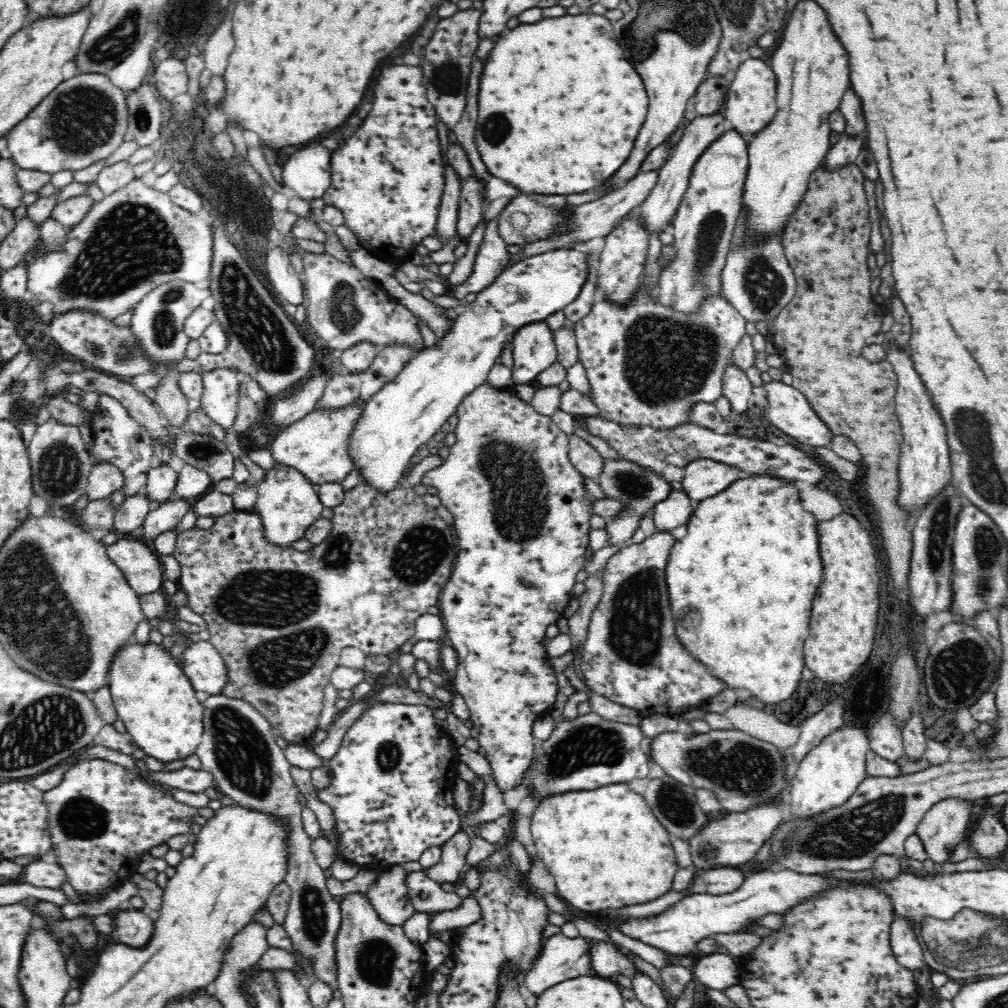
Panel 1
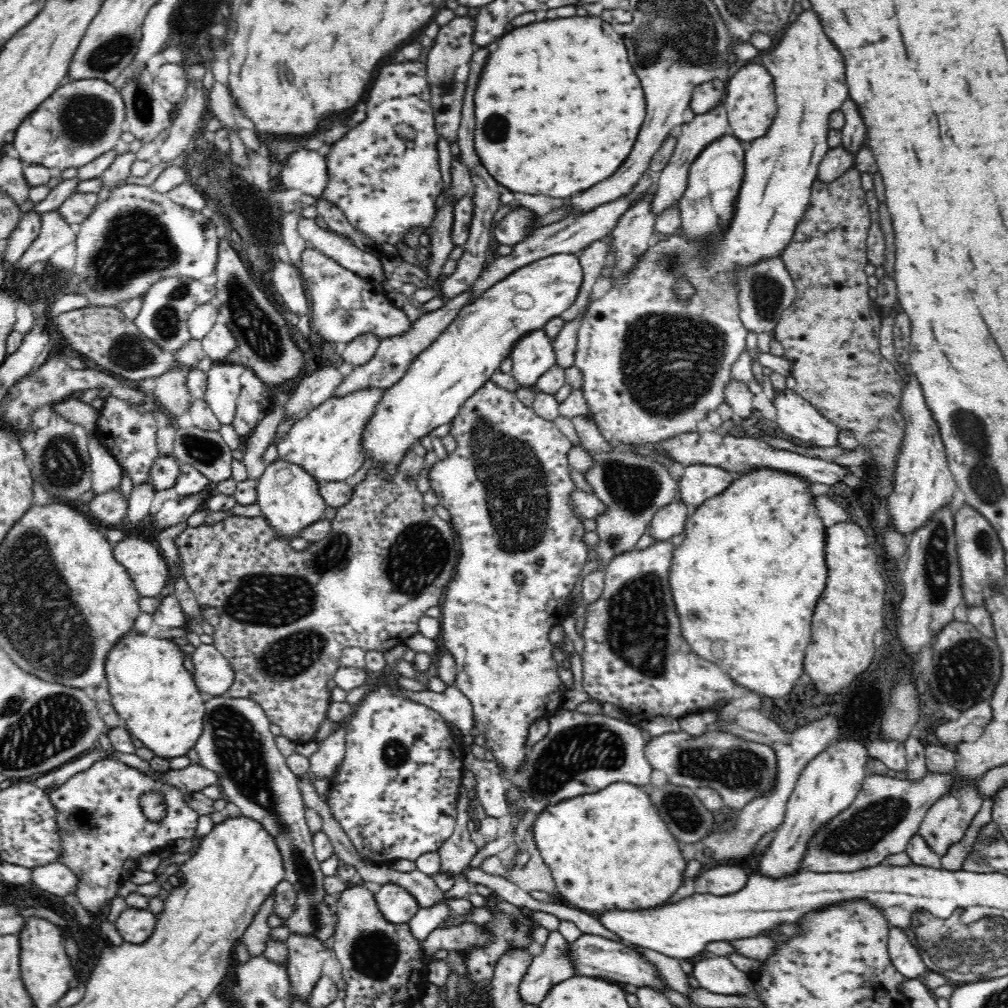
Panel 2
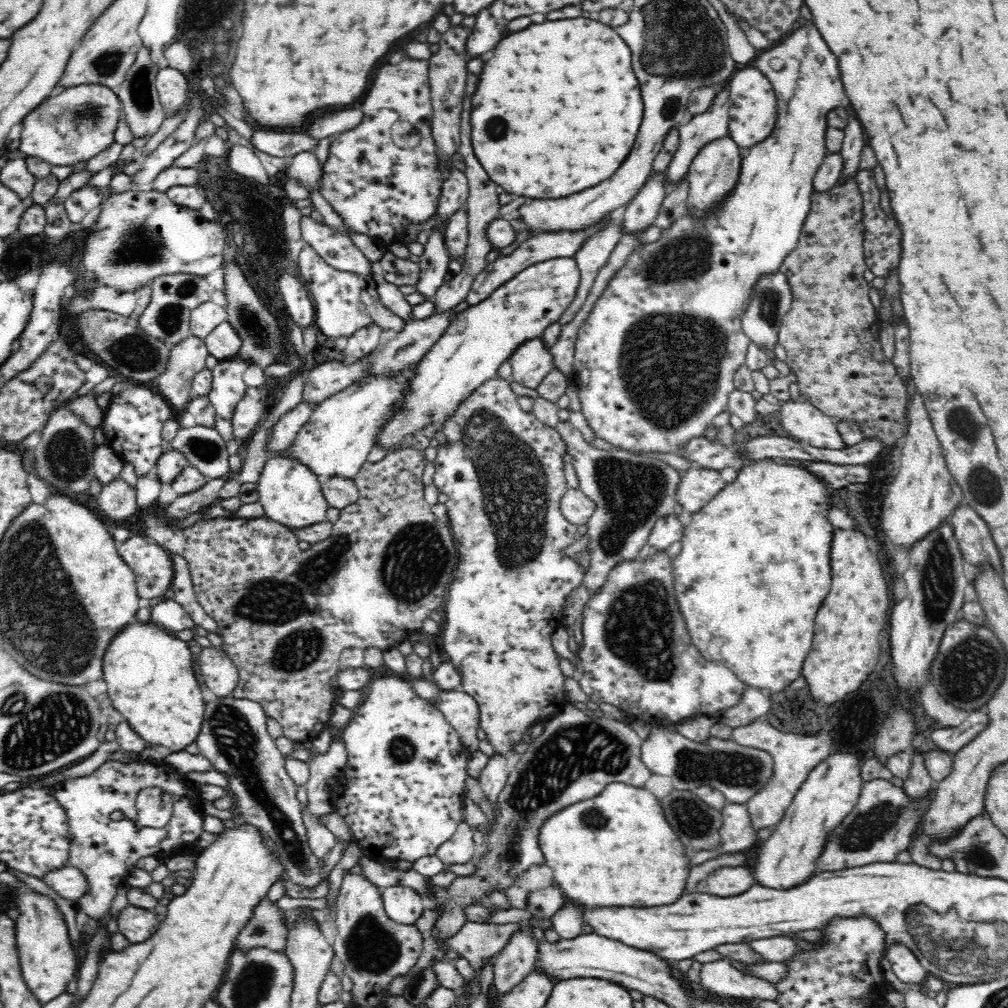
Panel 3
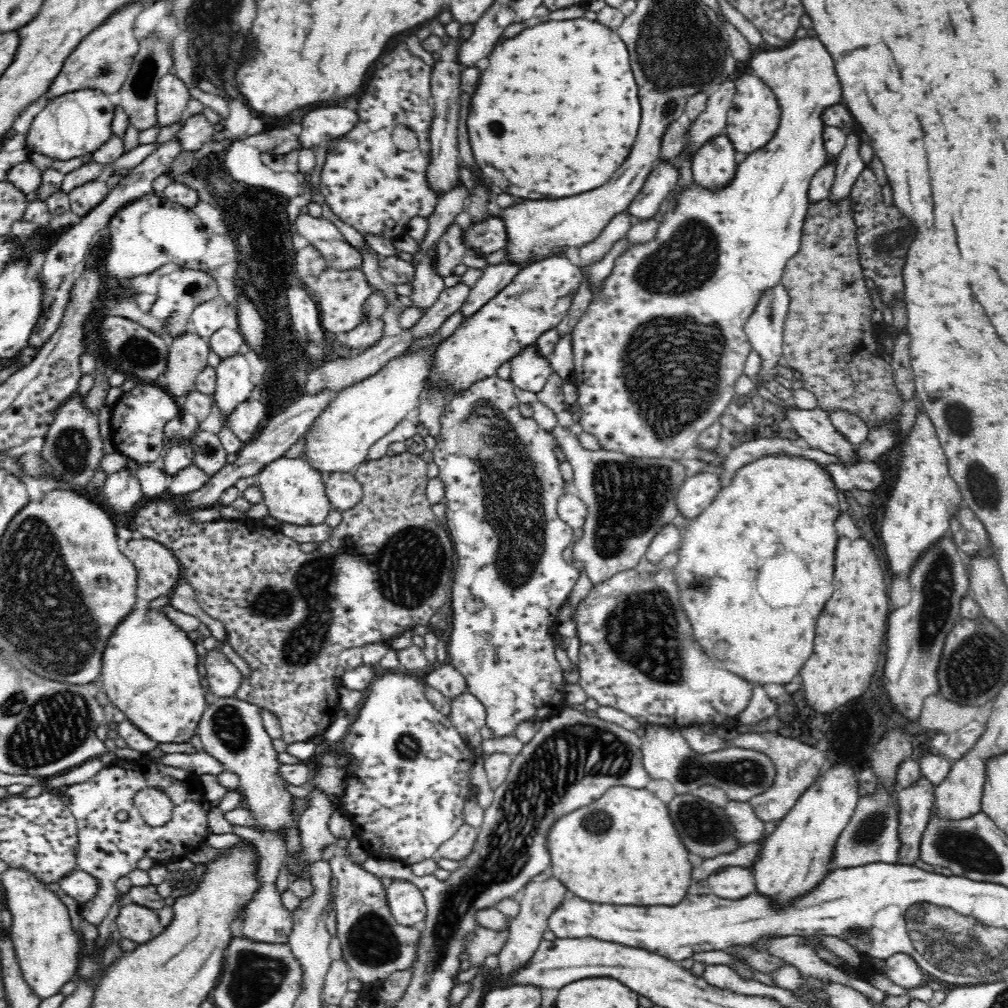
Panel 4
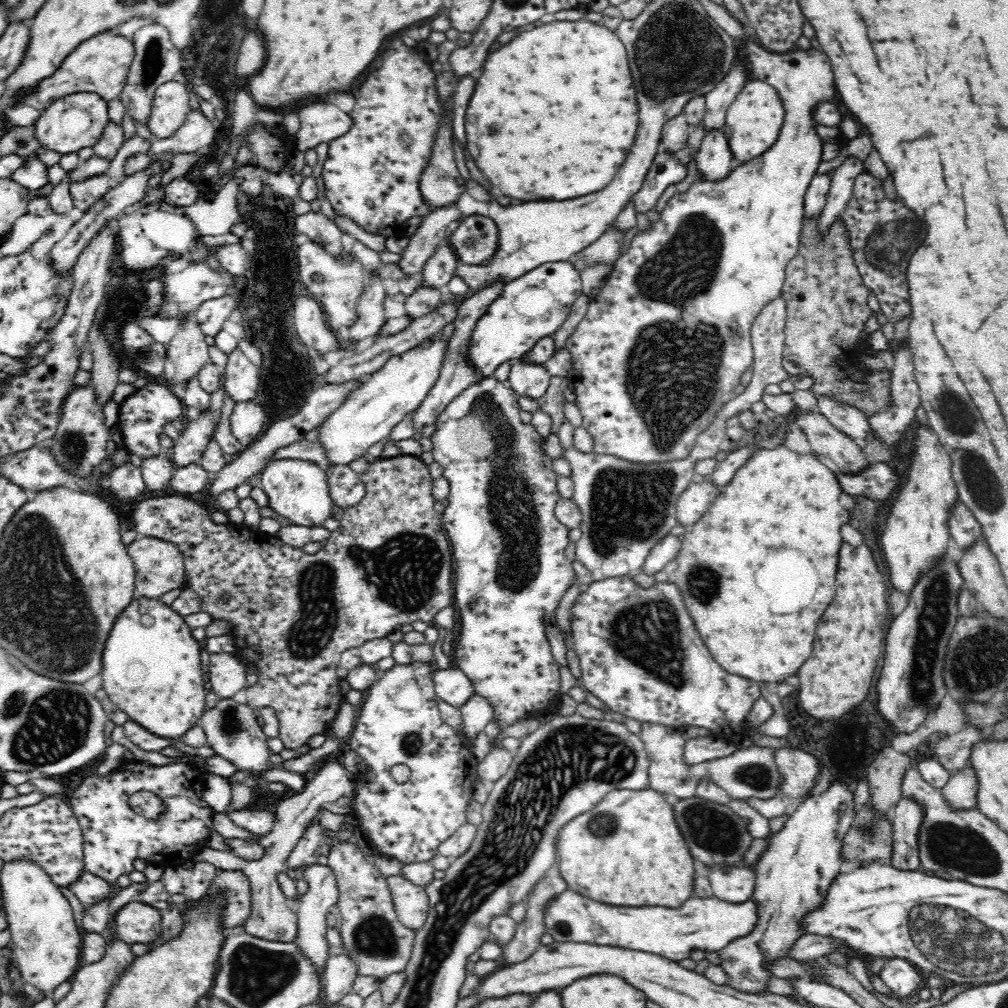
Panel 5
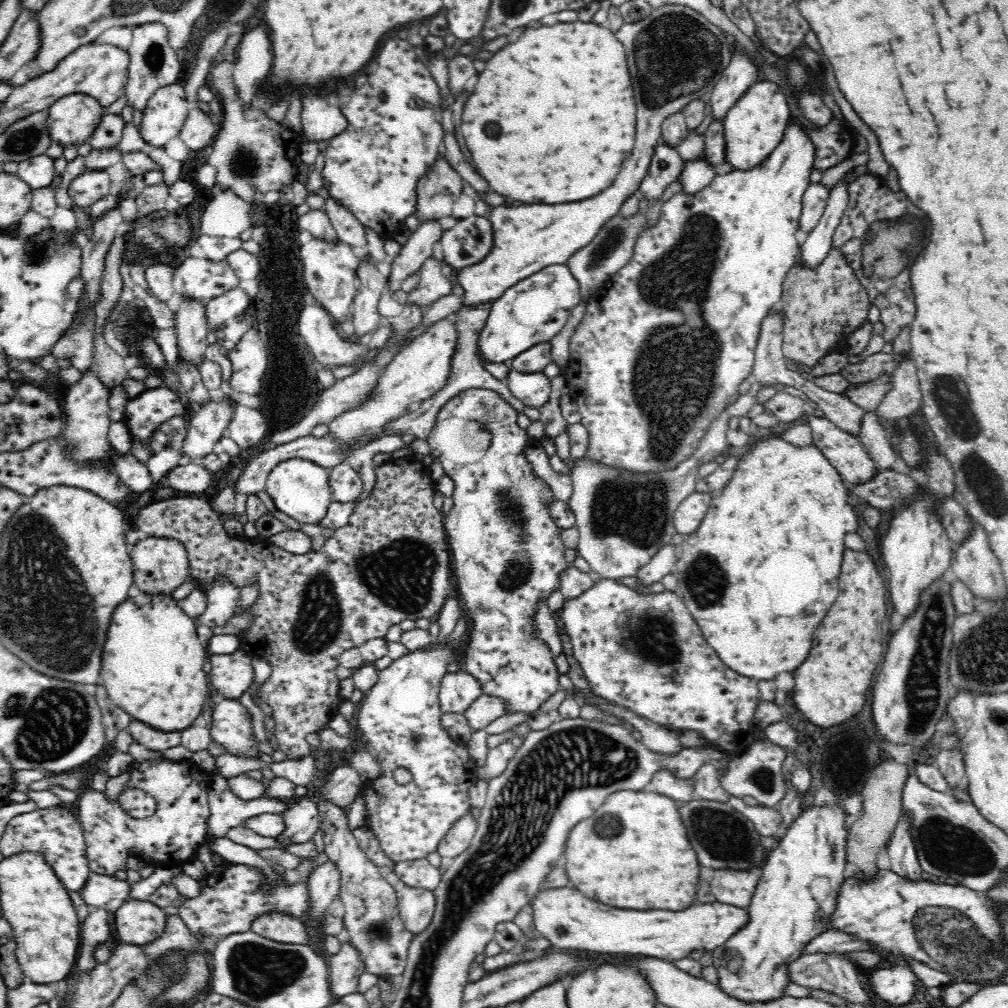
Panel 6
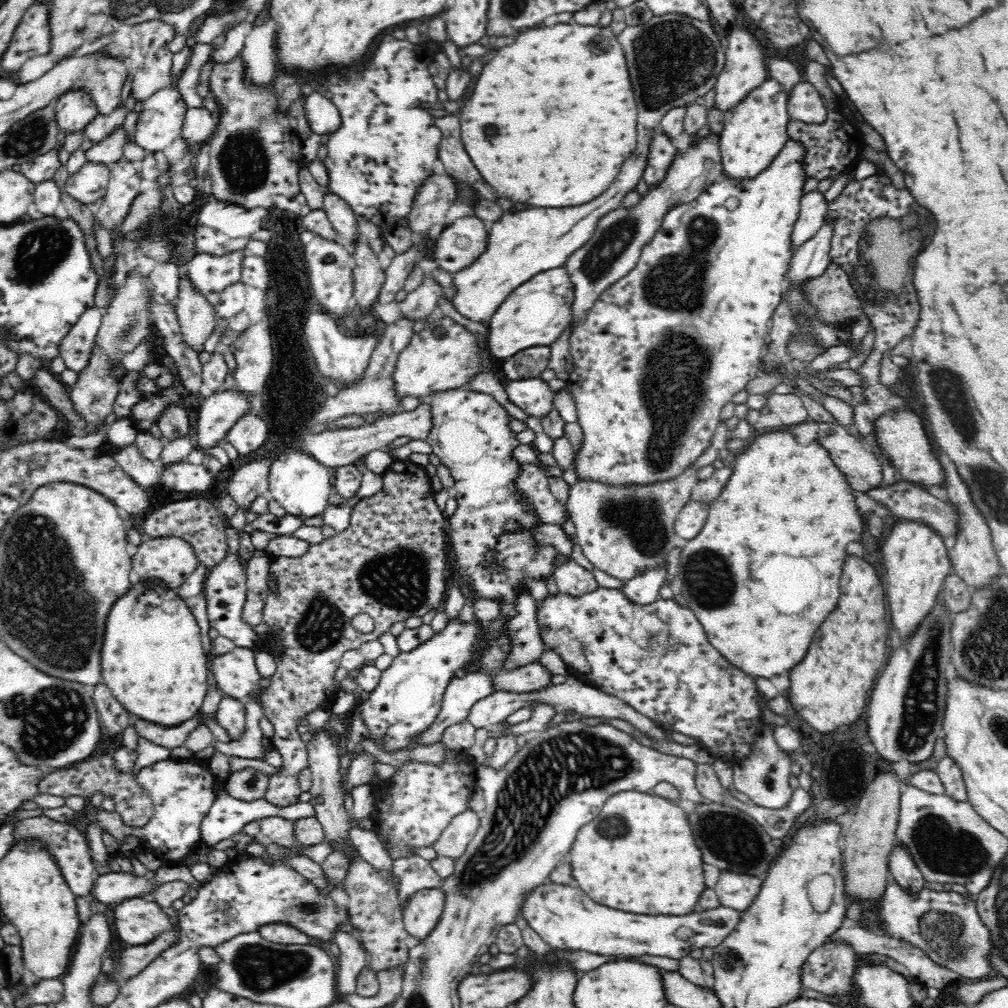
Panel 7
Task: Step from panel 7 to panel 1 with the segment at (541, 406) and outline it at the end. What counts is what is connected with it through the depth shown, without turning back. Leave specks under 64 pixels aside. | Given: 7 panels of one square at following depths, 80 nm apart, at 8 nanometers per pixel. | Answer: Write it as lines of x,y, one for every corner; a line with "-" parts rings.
546,321
519,328
511,342
515,385
530,385
542,371
557,361
554,334

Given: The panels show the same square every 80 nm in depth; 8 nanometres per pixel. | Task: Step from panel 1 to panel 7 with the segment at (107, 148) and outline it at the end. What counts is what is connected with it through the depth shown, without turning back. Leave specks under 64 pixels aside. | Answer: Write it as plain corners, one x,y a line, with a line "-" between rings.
83,88
68,90
54,100
59,130
76,132
84,130
90,120
98,114
93,99

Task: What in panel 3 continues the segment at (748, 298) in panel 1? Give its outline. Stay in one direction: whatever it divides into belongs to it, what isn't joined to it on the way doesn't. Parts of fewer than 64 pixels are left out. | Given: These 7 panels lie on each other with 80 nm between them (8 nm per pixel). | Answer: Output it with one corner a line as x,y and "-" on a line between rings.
780,271
767,277
762,277
753,288
750,304
741,320
744,334
764,352
773,351
779,344
779,328
784,315
790,310
792,293
788,286
788,279

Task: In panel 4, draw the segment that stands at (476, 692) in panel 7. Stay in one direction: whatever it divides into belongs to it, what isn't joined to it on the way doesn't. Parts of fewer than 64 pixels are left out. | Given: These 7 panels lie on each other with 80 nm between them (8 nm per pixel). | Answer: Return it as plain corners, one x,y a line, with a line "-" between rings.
450,663
444,664
428,673
424,679
432,689
442,693
450,702
467,692
466,679

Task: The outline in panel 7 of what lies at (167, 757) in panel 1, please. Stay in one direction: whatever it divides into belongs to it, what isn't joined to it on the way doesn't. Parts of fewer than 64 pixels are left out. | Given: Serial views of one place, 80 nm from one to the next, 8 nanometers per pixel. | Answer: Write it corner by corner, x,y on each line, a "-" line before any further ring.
141,580
141,582
131,585
128,592
116,601
112,606
108,620
106,620
106,634
104,634
104,646
101,652
101,682
104,683
113,694
113,697
124,706
128,713
136,716
136,718
149,720
150,722
161,724
162,726
176,726
182,724
184,720
190,720
200,714
200,706
204,702
204,696
208,692
208,670
210,669
211,656
207,655
202,645
202,636
200,635
200,627
197,618
186,605
186,602
177,593
177,589
168,588
161,580

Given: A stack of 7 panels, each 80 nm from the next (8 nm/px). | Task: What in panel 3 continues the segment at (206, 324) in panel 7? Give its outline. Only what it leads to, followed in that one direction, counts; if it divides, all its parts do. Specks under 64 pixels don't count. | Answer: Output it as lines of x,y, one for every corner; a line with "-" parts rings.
190,335
170,346
168,366
160,378
156,378
156,390
169,401
177,415
185,411
192,392
192,380
197,372
206,369
206,357
209,355
206,343
202,338

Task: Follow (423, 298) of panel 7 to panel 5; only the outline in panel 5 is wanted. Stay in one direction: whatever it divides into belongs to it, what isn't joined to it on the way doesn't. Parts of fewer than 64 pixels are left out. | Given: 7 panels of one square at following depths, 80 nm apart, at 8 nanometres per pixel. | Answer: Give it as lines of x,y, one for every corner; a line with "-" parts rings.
450,243
444,244
425,262
419,275
419,284
447,292
447,284
459,265

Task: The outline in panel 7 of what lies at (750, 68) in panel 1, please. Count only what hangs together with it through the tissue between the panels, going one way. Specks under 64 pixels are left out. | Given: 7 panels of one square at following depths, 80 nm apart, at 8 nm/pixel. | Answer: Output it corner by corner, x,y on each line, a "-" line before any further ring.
767,78
758,88
745,96
732,112
732,118
726,120
719,133
721,163
726,178
731,180
754,180
774,162
781,148
787,143
788,122
786,112
790,92
776,79

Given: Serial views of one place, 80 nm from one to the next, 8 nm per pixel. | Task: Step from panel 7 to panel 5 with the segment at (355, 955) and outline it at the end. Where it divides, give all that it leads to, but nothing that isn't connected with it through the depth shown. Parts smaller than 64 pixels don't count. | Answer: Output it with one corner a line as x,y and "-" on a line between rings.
347,952
329,955
321,974
326,1004
334,1006
354,992
352,985
358,975
356,961

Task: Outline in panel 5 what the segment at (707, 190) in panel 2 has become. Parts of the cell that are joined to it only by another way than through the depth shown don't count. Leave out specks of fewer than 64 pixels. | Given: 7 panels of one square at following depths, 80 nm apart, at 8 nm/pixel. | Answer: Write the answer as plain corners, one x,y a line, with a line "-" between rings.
720,128
708,130
696,153
696,166
706,181
723,180
732,171
732,151

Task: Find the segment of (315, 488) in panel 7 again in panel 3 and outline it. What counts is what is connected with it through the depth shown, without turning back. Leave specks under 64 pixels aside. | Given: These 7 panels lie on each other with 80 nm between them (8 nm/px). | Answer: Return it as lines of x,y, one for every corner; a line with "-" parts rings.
269,458
257,482
259,501
266,512
265,517
292,530
326,522
329,504
321,487
322,480
298,460

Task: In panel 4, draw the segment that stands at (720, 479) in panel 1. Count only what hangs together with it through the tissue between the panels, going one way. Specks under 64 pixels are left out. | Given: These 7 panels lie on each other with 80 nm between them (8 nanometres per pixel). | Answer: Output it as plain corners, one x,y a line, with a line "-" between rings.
711,470
688,477
676,492
679,513
688,521
700,516
722,489
720,483
718,474

